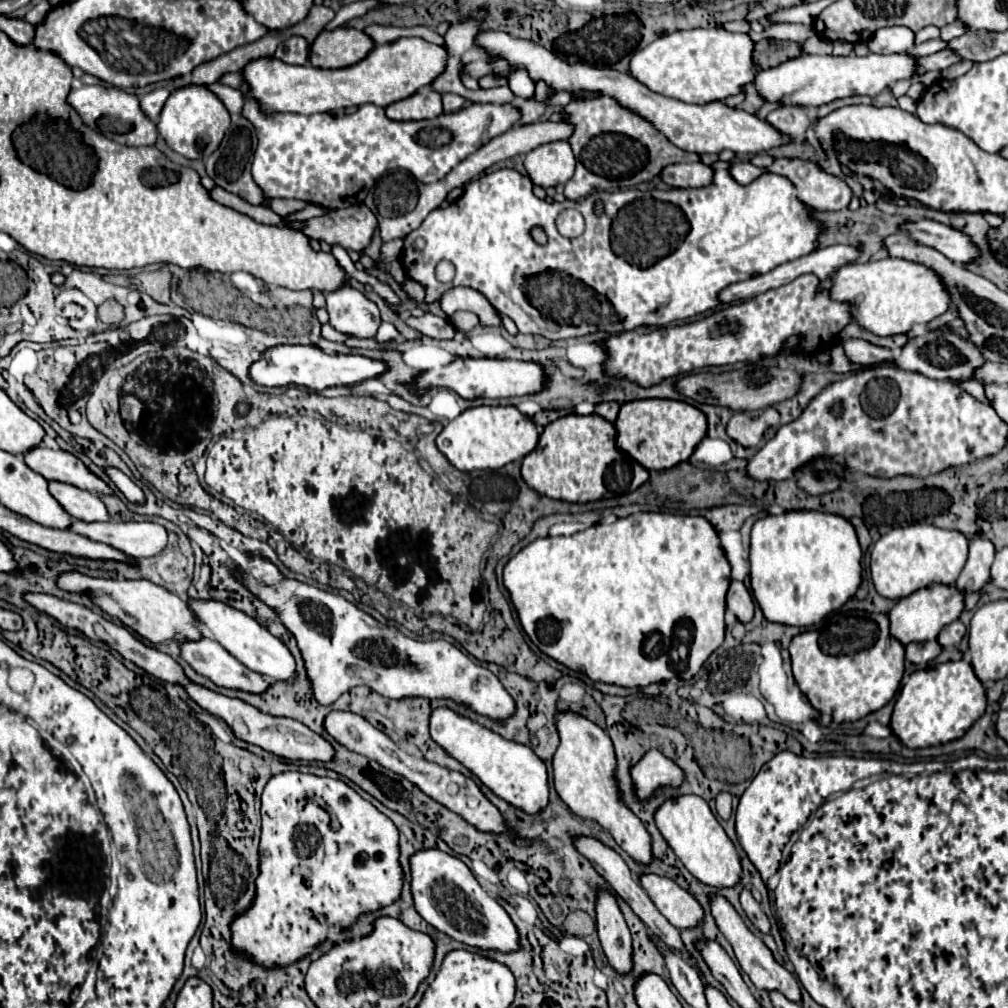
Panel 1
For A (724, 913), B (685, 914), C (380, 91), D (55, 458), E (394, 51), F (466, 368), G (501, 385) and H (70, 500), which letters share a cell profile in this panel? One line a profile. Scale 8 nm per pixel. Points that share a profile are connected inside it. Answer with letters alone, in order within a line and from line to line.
A
B
C E
D
F G
H

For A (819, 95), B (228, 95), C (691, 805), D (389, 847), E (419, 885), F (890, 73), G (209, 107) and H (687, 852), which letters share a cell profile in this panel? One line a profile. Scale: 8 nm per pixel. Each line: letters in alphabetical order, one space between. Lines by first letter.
A F
B
C H
D
E
G

